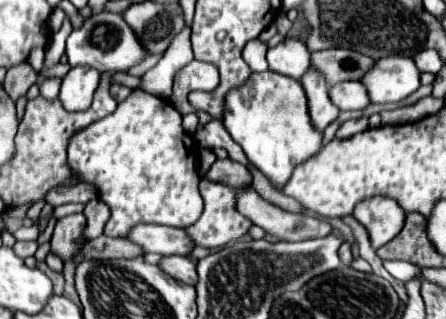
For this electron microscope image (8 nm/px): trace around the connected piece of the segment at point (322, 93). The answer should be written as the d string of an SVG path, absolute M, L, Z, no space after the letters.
M310 69L302 77L302 87L308 97L308 113L310 113L312 125L316 125L316 131L324 131L332 121L336 121L340 113L332 105L332 101L328 101L328 85L318 71Z

